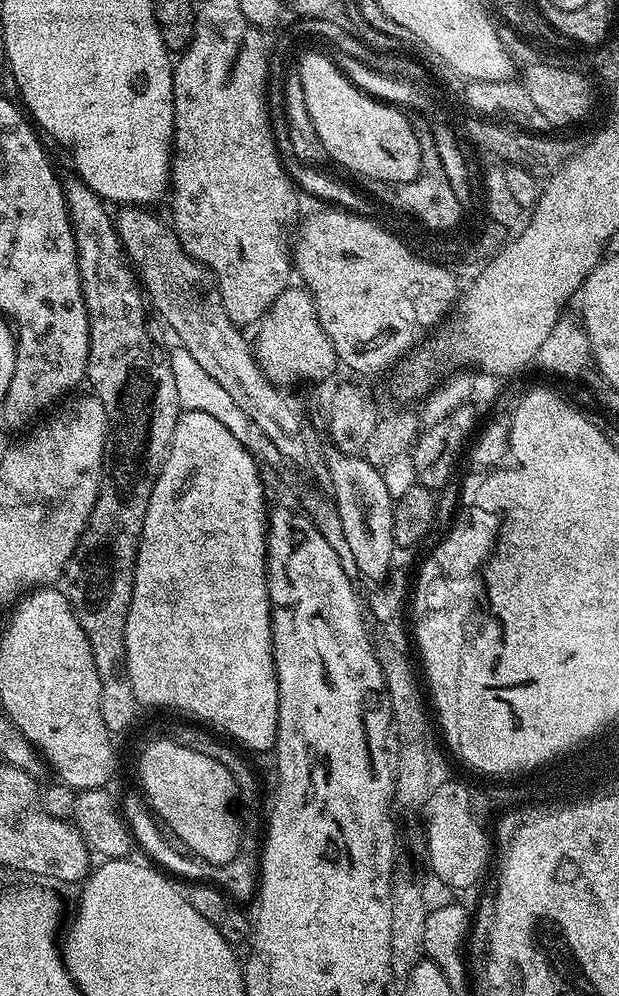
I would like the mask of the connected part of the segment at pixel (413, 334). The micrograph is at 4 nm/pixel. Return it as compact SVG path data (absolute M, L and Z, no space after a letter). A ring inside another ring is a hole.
M324 206L321 209L321 212L316 212L313 216L306 217L304 221L302 221L303 219L299 221L299 224L301 223L300 229L297 230L296 240L294 236L294 243L290 248L294 272L298 280L300 276L299 283L307 288L308 293L312 296L312 301L318 314L318 322L322 326L322 330L326 330L326 338L330 338L330 342L334 346L337 361L343 367L345 364L352 372L361 372L364 376L376 376L379 372L386 371L388 367L389 371L393 366L399 364L413 348L417 347L453 311L458 299L456 280L452 277L451 267L445 266L443 263L433 264L424 260L423 255L417 253L415 256L394 233L387 232L384 228L379 228L375 224L377 222L375 219L367 216L357 216L355 212L346 212L343 208L335 206Z

